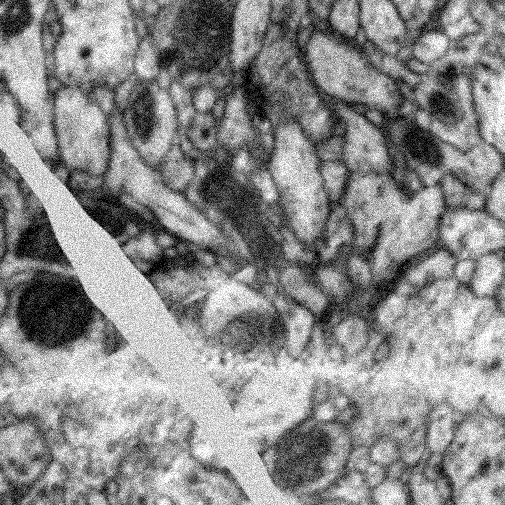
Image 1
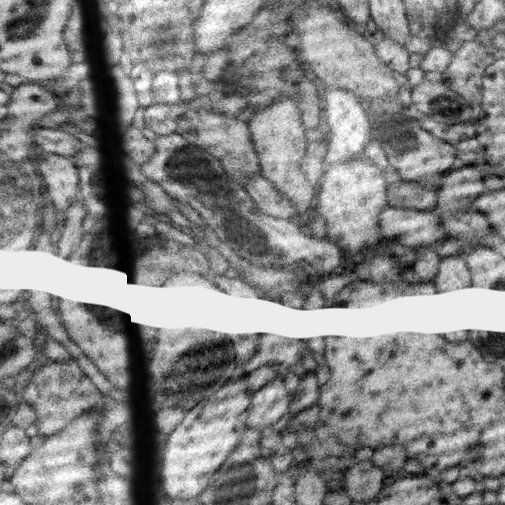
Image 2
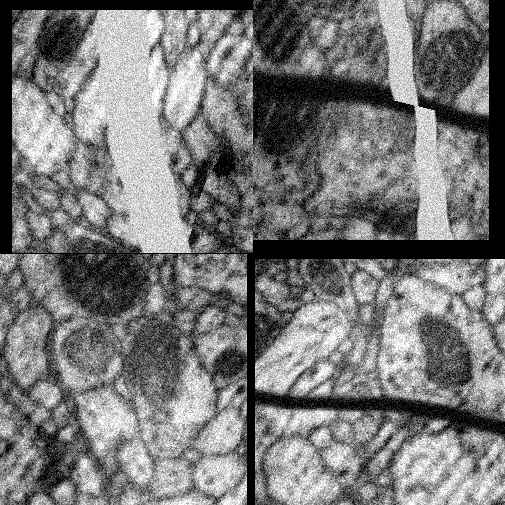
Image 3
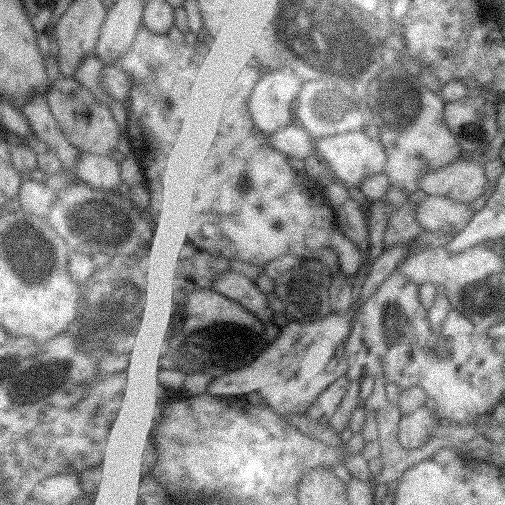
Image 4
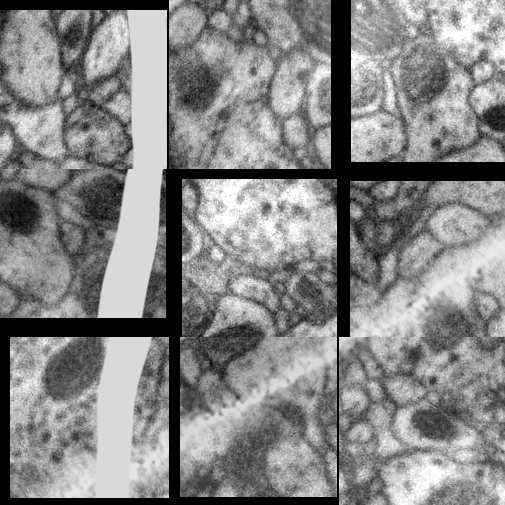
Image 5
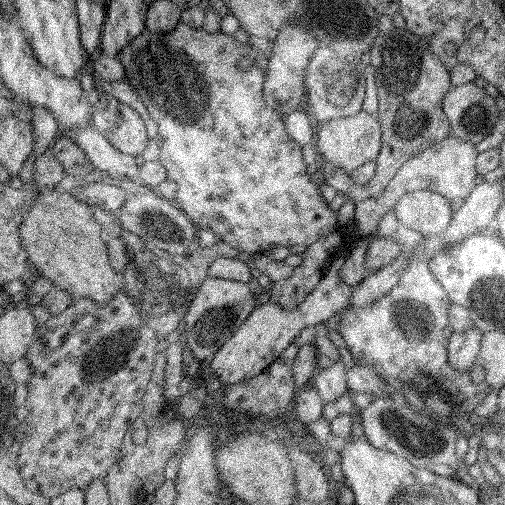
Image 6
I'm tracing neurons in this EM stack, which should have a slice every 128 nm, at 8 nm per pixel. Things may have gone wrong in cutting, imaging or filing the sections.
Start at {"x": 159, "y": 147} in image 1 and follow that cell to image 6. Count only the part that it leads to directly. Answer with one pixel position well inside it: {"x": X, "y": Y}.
{"x": 163, "y": 17}

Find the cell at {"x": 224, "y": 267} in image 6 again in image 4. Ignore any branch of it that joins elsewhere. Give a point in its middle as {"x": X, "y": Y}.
{"x": 240, "y": 289}

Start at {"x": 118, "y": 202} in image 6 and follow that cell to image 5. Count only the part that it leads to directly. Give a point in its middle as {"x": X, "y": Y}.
{"x": 48, "y": 175}

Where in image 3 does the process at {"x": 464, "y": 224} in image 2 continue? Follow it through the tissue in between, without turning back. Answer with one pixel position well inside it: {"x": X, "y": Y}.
{"x": 192, "y": 503}

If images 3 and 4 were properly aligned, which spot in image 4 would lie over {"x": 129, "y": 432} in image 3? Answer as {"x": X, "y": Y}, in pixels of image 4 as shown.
{"x": 379, "y": 178}

